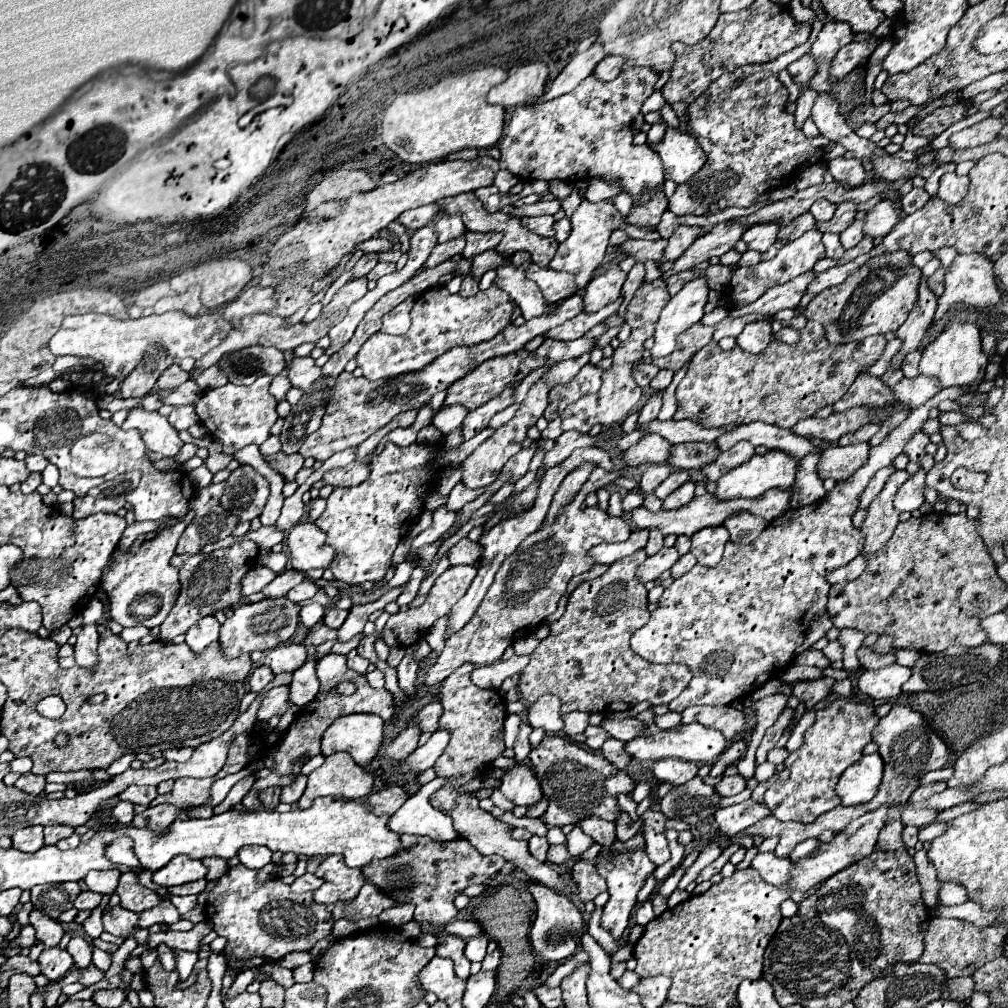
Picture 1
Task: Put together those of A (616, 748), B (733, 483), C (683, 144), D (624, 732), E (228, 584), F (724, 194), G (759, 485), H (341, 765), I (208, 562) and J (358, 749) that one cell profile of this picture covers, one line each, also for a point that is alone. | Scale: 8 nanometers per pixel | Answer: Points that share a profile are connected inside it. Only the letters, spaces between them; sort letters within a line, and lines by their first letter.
A
B G
C
D
E I
F
H
J

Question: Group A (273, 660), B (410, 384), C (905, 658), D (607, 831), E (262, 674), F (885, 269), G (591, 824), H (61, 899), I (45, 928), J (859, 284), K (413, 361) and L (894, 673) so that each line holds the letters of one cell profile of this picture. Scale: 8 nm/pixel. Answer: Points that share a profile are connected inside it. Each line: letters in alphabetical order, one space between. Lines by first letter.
A
B
C
D G
E
F J
H
I
K
L

